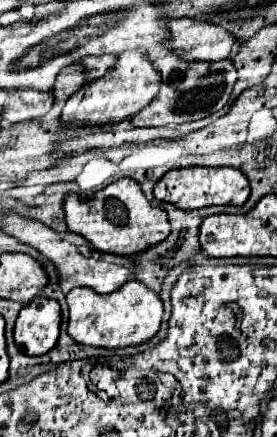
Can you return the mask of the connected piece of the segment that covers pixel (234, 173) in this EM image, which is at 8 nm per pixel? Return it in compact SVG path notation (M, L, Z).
M186 167L168 171L154 187L154 197L176 205L178 209L202 209L210 205L244 205L250 197L246 175L234 167Z

